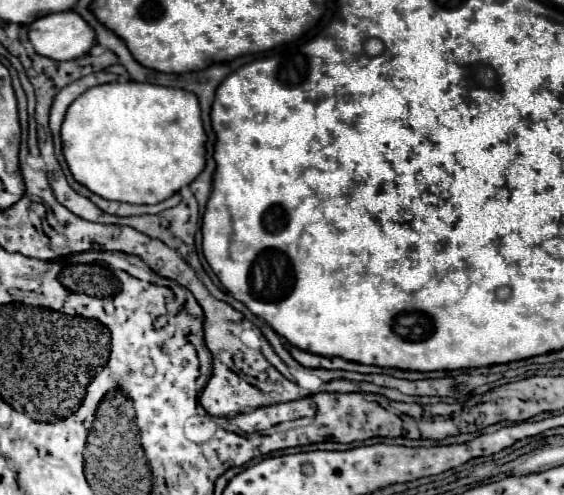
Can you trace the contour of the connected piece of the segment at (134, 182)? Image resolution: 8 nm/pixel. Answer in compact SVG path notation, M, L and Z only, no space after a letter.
M107 83L87 89L67 109L61 127L63 155L73 177L103 199L123 203L159 203L189 185L205 169L207 133L201 121L199 101L193 93L151 83Z

